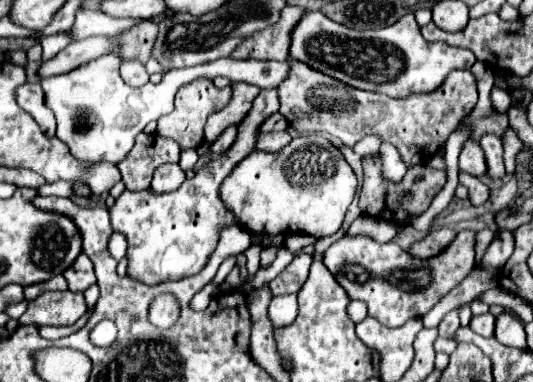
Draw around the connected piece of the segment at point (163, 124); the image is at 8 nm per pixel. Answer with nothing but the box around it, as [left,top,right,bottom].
[156,78,232,150]

